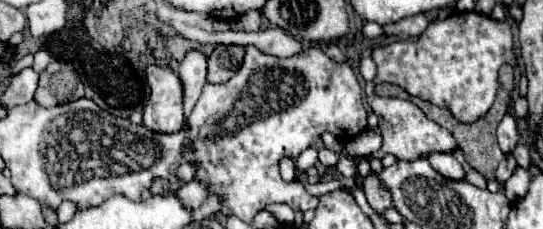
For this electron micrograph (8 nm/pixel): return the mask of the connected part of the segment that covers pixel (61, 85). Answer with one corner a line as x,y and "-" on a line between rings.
50,62
40,74
36,102
44,108
54,108
58,104
74,102
84,96
84,84
78,72
68,62

